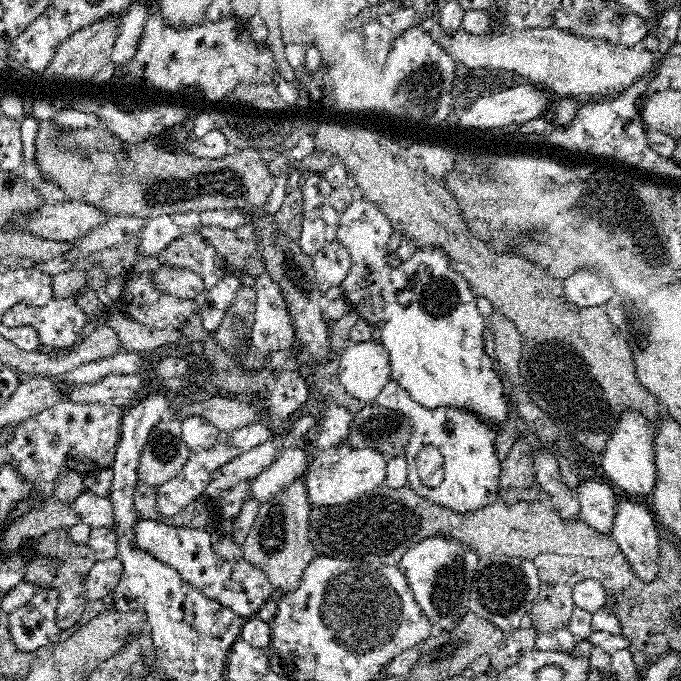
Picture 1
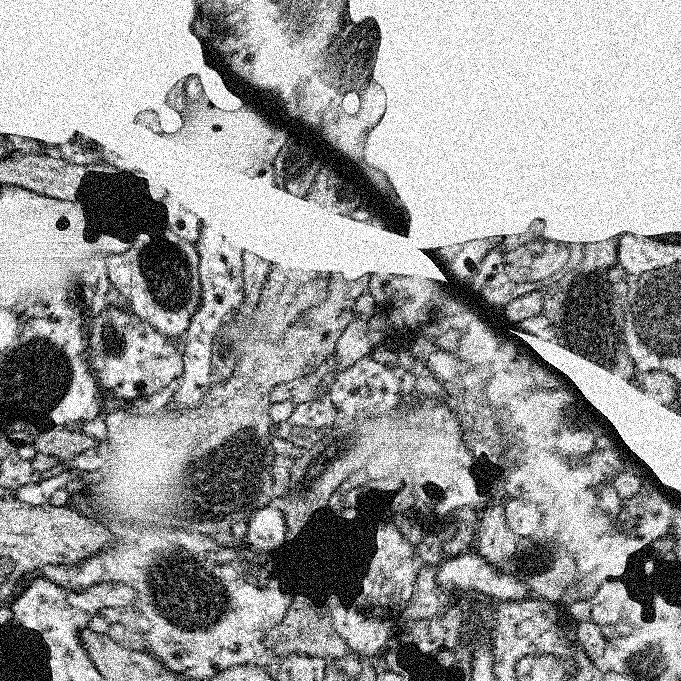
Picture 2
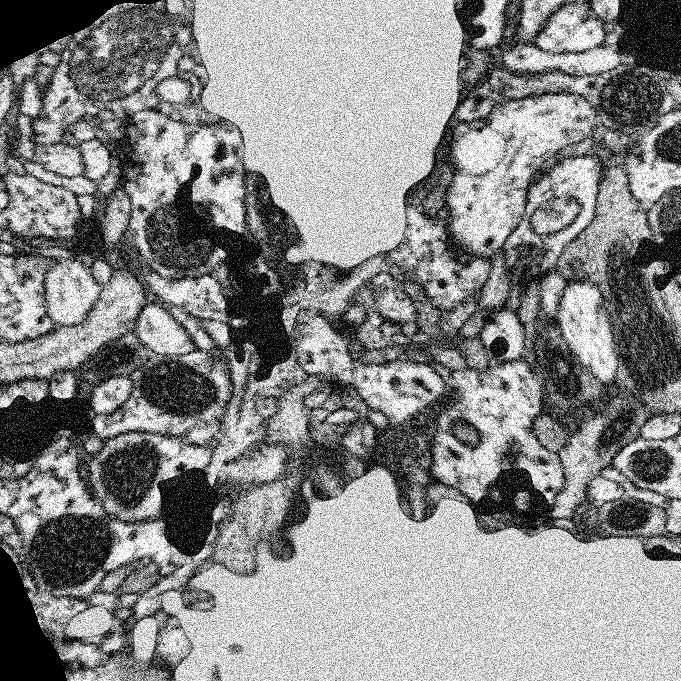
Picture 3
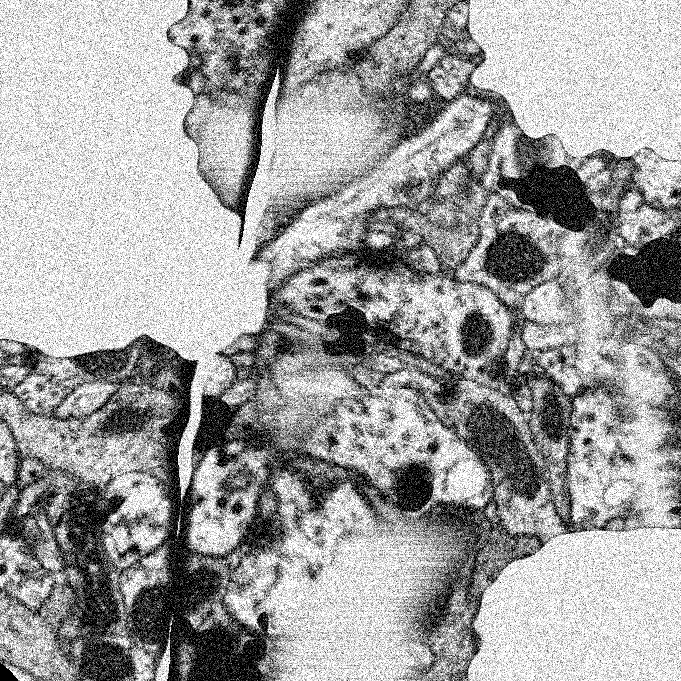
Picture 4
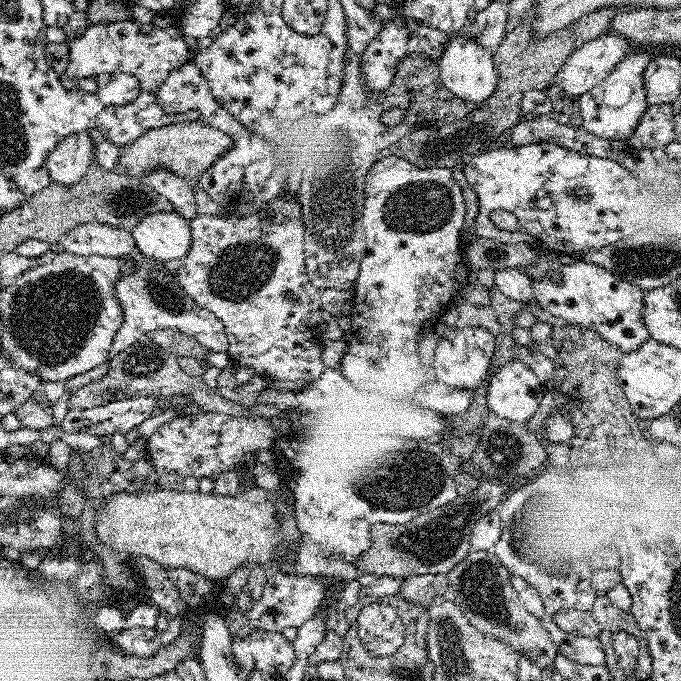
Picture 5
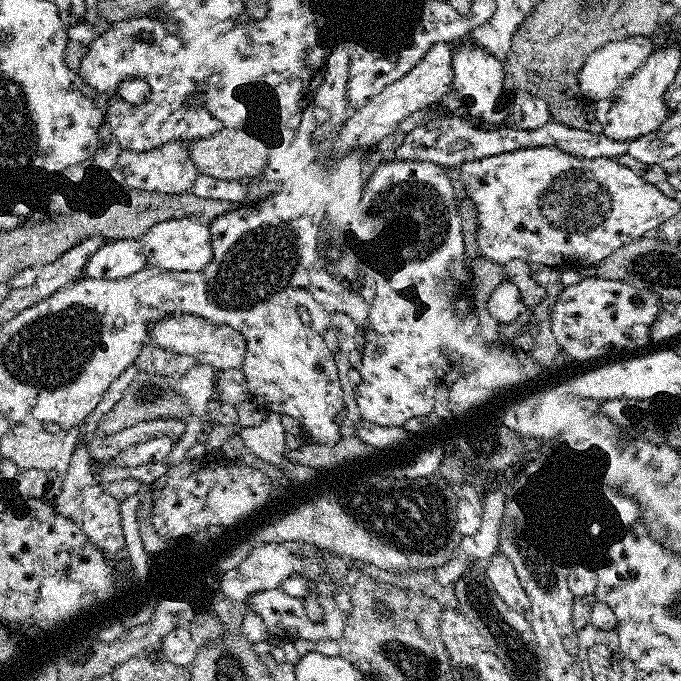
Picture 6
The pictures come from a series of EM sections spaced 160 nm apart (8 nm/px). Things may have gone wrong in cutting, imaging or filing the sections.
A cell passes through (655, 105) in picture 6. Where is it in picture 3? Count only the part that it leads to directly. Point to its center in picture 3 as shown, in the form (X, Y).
(574, 29)

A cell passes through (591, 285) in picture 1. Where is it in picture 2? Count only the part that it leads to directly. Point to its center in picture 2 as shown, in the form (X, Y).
(377, 99)

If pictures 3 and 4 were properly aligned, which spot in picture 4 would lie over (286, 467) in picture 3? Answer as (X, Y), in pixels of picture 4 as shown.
(406, 159)

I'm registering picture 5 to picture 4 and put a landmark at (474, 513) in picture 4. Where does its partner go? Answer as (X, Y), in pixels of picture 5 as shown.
(398, 156)

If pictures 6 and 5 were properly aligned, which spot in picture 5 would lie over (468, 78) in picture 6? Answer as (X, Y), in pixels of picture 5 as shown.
(466, 94)

